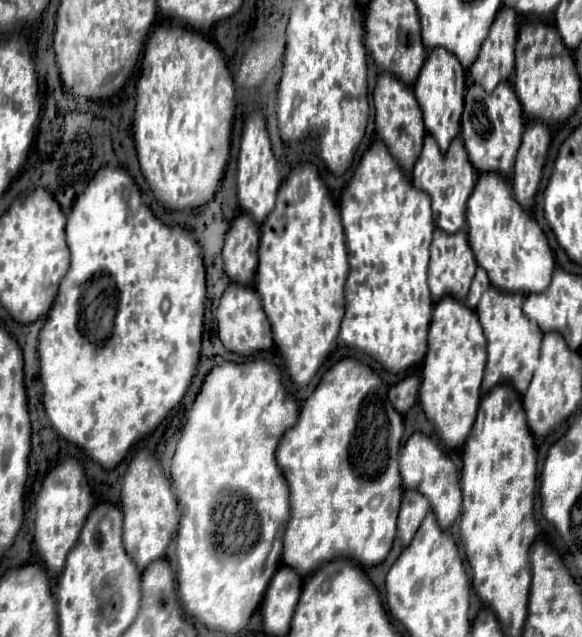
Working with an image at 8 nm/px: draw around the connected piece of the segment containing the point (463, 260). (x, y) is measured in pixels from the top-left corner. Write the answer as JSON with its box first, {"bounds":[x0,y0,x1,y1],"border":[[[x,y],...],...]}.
{"bounds":[428,229,478,301],"border":[[[440,229],[434,231],[434,239],[430,245],[430,265],[428,265],[428,285],[430,285],[430,293],[432,293],[434,301],[440,301],[442,297],[466,301],[466,295],[472,285],[472,277],[474,277],[476,269],[478,269],[478,265],[476,265],[476,259],[472,255],[472,249],[468,245],[464,231],[454,233],[454,235],[448,235]]]}

